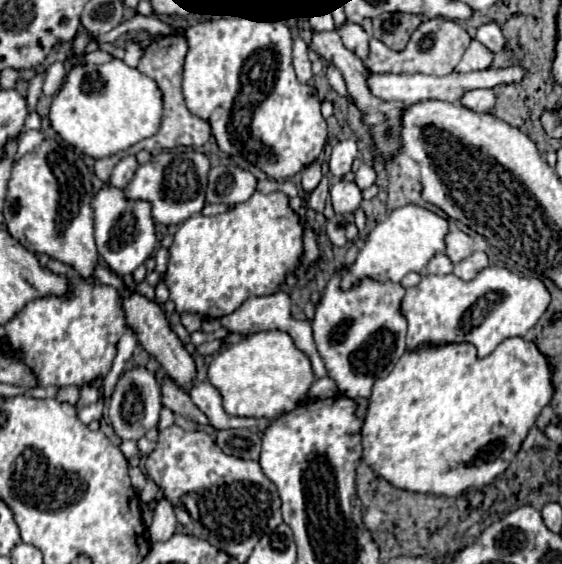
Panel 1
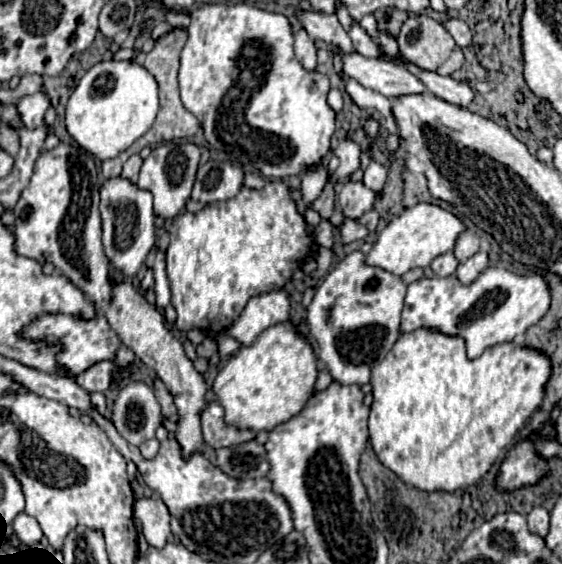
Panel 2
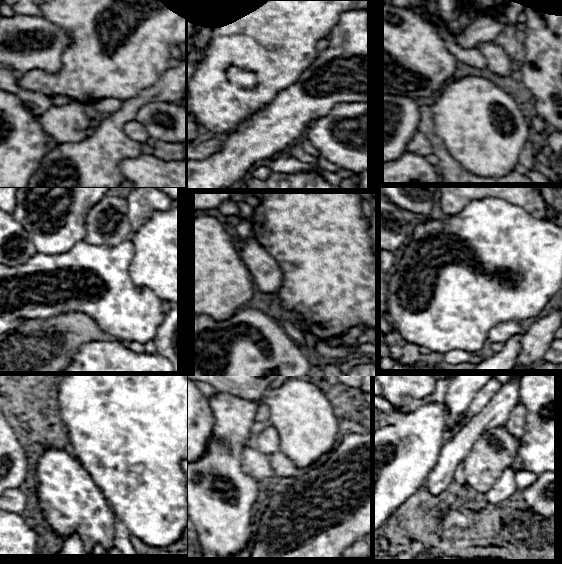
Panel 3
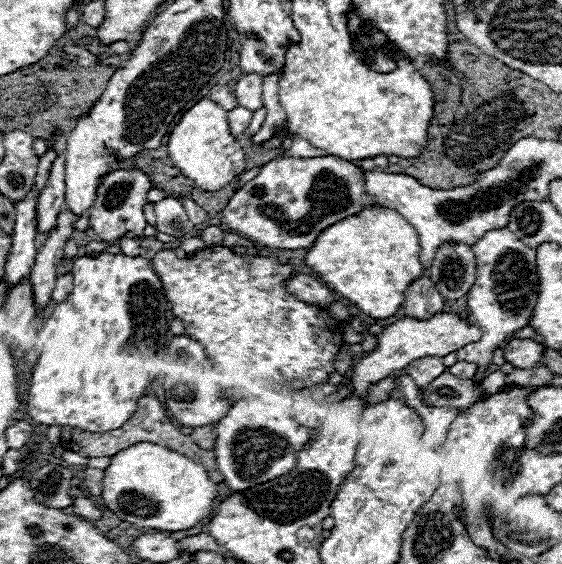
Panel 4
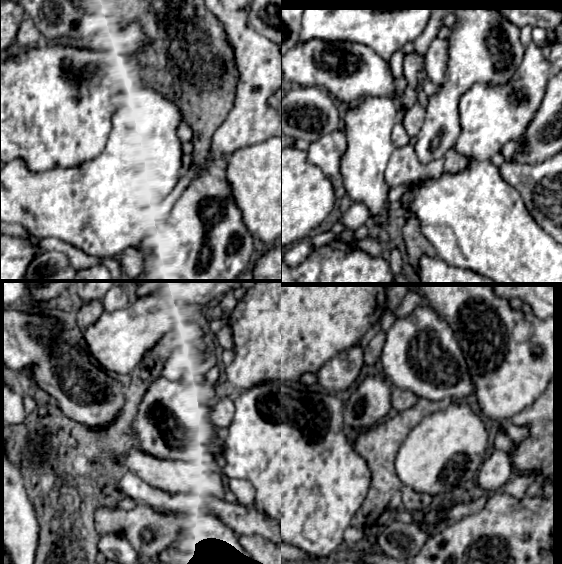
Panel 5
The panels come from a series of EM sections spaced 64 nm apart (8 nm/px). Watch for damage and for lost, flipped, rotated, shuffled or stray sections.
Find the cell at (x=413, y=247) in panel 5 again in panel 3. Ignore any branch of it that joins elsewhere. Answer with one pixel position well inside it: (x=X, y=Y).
(x=207, y=148)

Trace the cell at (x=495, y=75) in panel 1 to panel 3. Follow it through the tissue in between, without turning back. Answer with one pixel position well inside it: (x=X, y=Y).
(x=461, y=389)

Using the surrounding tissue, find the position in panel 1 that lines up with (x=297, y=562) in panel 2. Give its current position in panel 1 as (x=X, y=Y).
(x=289, y=550)

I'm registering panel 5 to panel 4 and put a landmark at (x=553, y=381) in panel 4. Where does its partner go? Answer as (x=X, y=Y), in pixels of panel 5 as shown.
(x=450, y=37)

